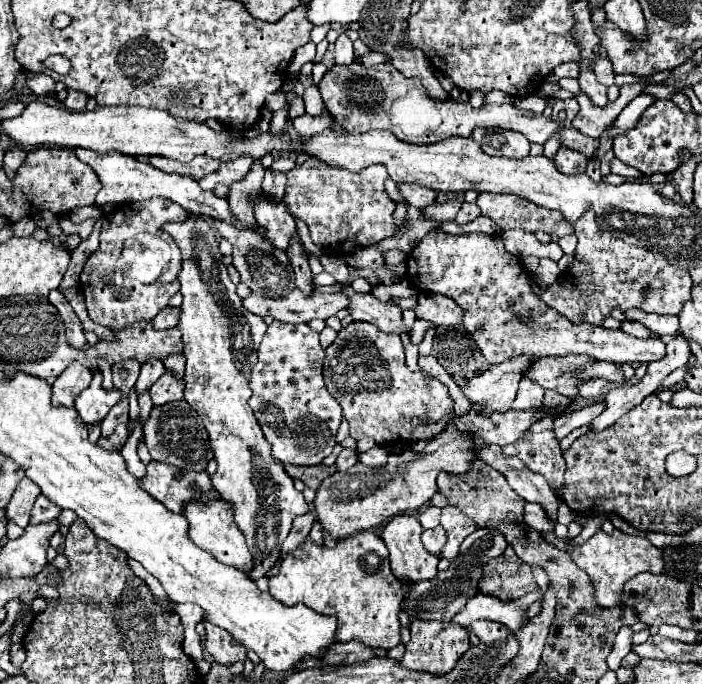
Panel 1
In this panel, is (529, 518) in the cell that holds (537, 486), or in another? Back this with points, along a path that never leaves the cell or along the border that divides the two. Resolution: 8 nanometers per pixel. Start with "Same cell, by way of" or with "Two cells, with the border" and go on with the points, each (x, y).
Two cells, with the border (526, 502), (539, 504), (548, 513), (548, 516), (551, 517), (551, 519), (553, 519), (553, 521), (556, 524)

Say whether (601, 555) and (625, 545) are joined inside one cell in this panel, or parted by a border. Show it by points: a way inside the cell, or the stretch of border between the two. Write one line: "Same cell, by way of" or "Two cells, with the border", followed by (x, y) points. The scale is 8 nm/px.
Same cell, by way of (614, 558)

